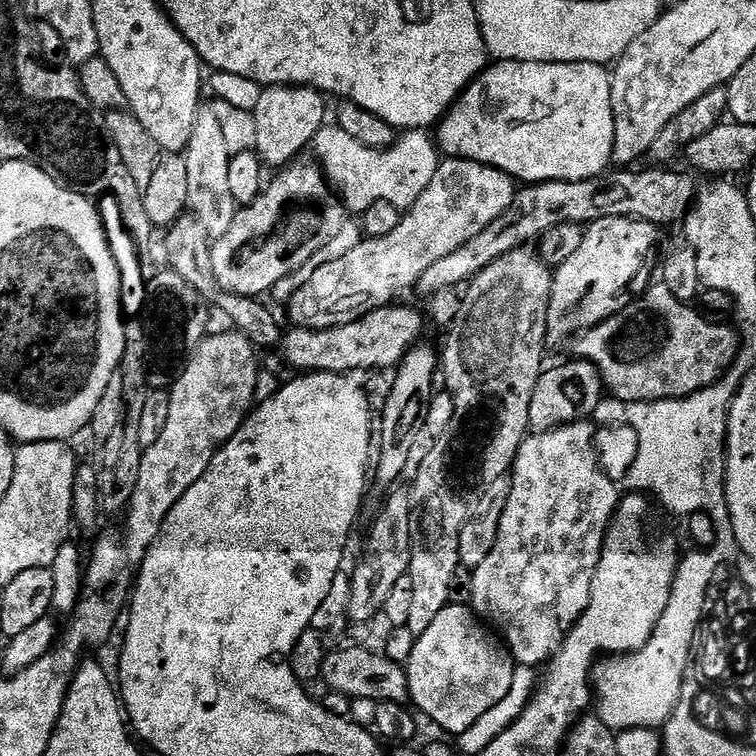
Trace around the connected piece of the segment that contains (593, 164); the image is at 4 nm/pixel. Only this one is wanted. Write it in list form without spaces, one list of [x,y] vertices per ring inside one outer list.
[[[497,60],[489,63],[488,67],[469,84],[468,89],[460,93],[456,103],[448,109],[444,119],[438,125],[438,148],[445,157],[453,160],[473,160],[482,162],[491,168],[502,170],[517,182],[525,185],[545,184],[546,182],[578,182],[579,180],[592,180],[595,176],[605,175],[614,160],[616,147],[616,119],[612,109],[612,72],[605,65],[591,64],[590,62],[518,62],[517,60]]]

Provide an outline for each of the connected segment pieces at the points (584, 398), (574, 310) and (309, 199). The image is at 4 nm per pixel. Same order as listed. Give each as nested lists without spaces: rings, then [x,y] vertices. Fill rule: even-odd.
[[[572,358],[569,364],[549,367],[540,373],[534,398],[530,402],[528,426],[532,432],[552,432],[578,420],[588,420],[595,414],[595,408],[606,396],[606,385],[600,372],[588,360]]]
[[[621,216],[602,218],[587,225],[582,246],[574,258],[555,269],[549,333],[553,337],[575,337],[624,311],[630,303],[628,291],[635,286],[636,279],[646,275],[656,264],[660,232],[661,229],[650,222]]]
[[[293,163],[279,173],[276,181],[269,183],[263,193],[252,205],[239,209],[226,234],[212,245],[214,278],[226,292],[235,296],[263,297],[271,293],[276,284],[288,276],[304,270],[315,256],[323,253],[326,245],[340,233],[346,223],[346,209],[337,193],[333,191],[328,177],[315,163]]]

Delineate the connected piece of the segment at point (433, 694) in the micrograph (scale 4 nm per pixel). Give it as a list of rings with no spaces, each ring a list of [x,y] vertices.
[[[449,603],[438,614],[438,618],[429,621],[425,628],[428,629],[416,636],[416,644],[406,663],[408,695],[411,703],[421,713],[424,711],[442,731],[453,732],[453,737],[458,738],[466,730],[470,730],[470,726],[474,726],[474,722],[478,722],[478,718],[482,718],[486,710],[498,706],[498,702],[502,702],[502,698],[510,694],[518,665],[499,639],[496,641],[488,637],[489,629],[467,604]]]

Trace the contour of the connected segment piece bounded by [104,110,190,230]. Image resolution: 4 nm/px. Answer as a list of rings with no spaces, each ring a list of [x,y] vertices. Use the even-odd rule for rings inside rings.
[[[121,110],[107,113],[104,125],[108,136],[118,146],[122,154],[122,162],[126,162],[126,170],[130,170],[130,178],[138,182],[144,194],[146,214],[150,214],[150,222],[157,229],[167,230],[179,216],[185,215],[188,208],[188,191],[190,182],[186,178],[186,162],[180,154],[169,154],[150,138],[146,126],[138,122],[138,118],[131,111]]]

